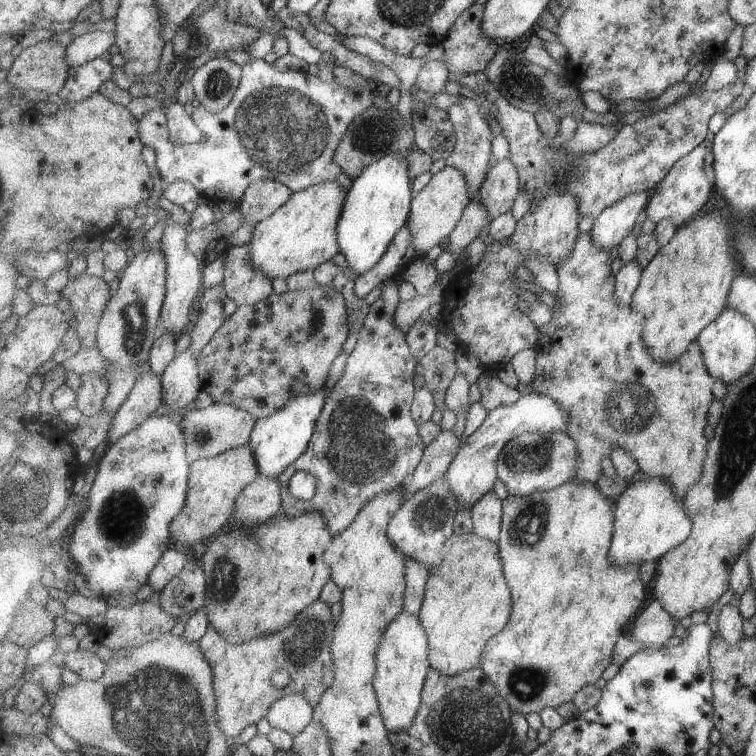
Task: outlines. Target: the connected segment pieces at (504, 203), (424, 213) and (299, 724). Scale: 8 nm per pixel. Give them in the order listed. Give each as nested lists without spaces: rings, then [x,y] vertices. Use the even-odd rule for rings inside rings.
[[[508,156],[492,167],[480,190],[480,200],[488,208],[490,220],[511,212],[519,192],[520,176]]]
[[[445,166],[432,176],[432,181],[412,198],[412,209],[407,226],[412,232],[412,245],[420,255],[441,244],[457,228],[464,210],[471,202],[468,182],[457,168]]]
[[[293,693],[273,705],[267,720],[273,728],[296,737],[314,721],[314,708],[303,695]]]

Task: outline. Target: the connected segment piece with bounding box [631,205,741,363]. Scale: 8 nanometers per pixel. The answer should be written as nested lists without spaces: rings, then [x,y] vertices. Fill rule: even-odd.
[[[721,205],[721,212],[713,214],[701,214],[685,226],[679,228],[673,240],[666,247],[660,248],[657,256],[644,268],[640,285],[632,298],[632,307],[645,315],[646,323],[643,338],[649,354],[660,363],[677,362],[688,348],[699,338],[700,334],[712,322],[721,316],[728,308],[728,296],[736,279],[737,265],[735,254],[731,254],[731,228],[723,224],[725,210]]]

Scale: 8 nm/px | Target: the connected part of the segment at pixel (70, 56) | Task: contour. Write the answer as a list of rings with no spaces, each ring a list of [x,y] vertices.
[[[111,31],[78,33],[77,37],[66,46],[66,61],[71,67],[87,64],[107,53],[107,50],[116,42],[115,33]]]

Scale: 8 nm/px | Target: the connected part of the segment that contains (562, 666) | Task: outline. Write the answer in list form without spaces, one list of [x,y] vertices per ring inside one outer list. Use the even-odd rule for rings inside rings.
[[[575,478],[565,484],[551,489],[532,494],[531,497],[516,497],[508,495],[504,500],[504,515],[502,518],[502,533],[499,540],[500,555],[504,562],[504,573],[509,578],[509,588],[513,590],[513,614],[508,625],[494,637],[491,637],[485,645],[480,667],[488,674],[488,677],[497,685],[501,696],[507,699],[513,713],[540,714],[549,707],[558,709],[562,704],[571,702],[581,689],[597,684],[603,672],[611,666],[613,648],[617,644],[617,638],[623,635],[623,628],[629,626],[635,616],[643,610],[643,604],[647,600],[647,590],[639,576],[639,563],[616,566],[609,560],[609,551],[614,537],[614,510],[615,503],[609,502],[609,492],[600,485],[587,483]]]

